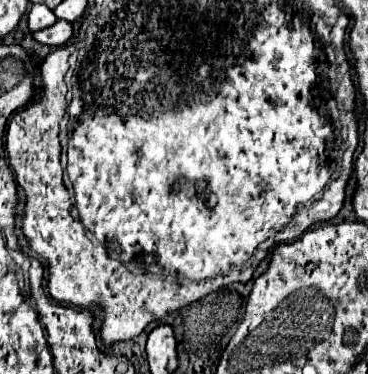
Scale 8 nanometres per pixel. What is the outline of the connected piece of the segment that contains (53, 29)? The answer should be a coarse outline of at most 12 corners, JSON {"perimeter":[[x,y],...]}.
{"perimeter":[[67,21],[33,33],[45,45],[65,45],[73,35]]}

